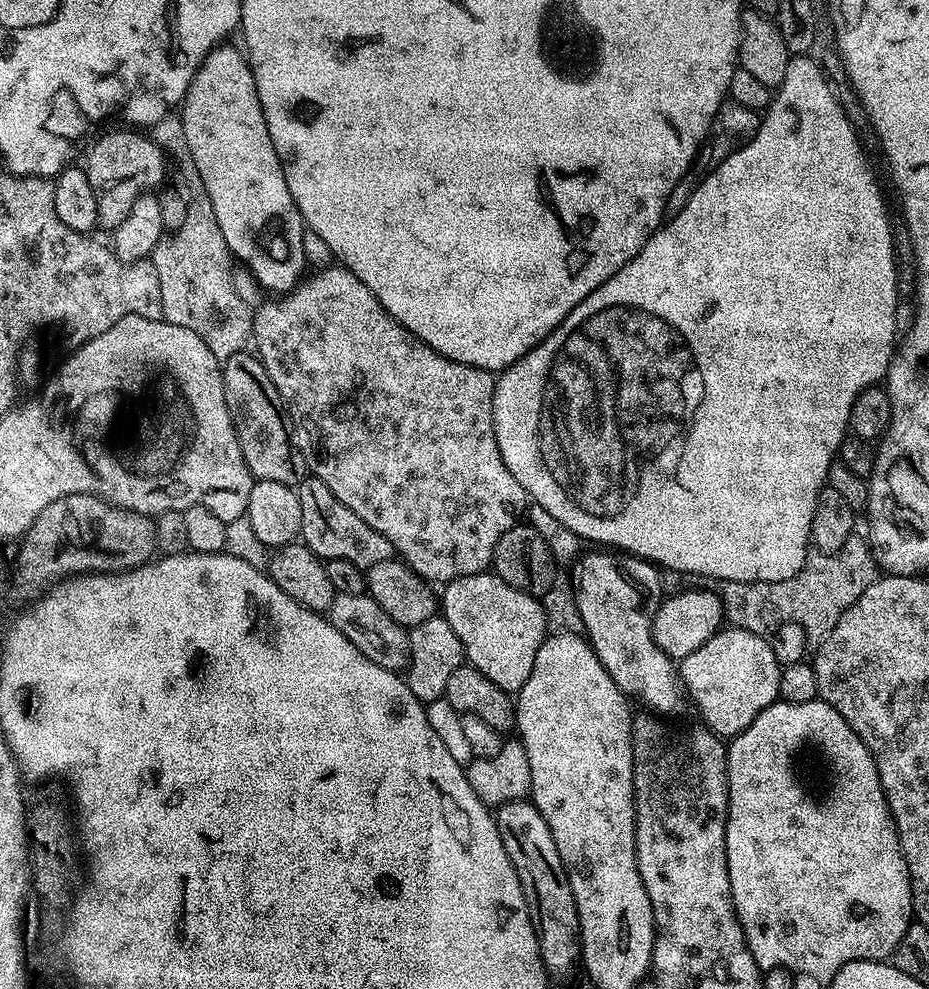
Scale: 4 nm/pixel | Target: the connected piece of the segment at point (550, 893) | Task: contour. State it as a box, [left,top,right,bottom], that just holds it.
[494,798,580,973]

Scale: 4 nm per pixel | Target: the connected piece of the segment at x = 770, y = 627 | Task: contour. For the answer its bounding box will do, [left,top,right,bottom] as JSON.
[718,535,878,645]

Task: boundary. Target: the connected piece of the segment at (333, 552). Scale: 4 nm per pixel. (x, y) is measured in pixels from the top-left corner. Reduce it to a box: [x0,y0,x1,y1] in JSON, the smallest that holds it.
[298,474,394,570]

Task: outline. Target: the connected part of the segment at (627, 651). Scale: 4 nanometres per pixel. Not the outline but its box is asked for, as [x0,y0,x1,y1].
[572,550,682,714]

